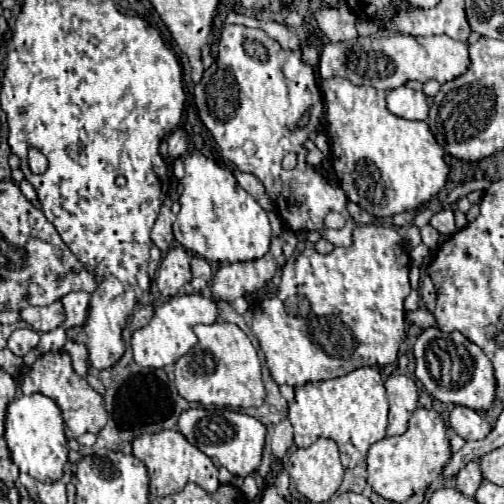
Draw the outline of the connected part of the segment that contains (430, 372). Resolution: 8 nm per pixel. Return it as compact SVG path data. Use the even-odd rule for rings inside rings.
M429 327L421 331L421 335L415 341L413 347L415 355L415 377L423 383L425 391L431 393L441 403L453 403L453 405L465 405L469 409L487 411L493 405L495 399L495 377L493 367L487 355L473 345L471 341L457 337L449 339L445 343L445 333L437 327Z

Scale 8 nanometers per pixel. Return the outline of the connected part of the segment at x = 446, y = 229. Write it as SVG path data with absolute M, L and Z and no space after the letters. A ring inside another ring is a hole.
M441 209L441 211L437 211L437 213L431 217L431 225L433 225L441 235L451 235L451 233L457 231L451 209Z

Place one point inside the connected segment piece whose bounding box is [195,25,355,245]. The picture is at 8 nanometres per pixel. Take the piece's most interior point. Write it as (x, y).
(252, 104)

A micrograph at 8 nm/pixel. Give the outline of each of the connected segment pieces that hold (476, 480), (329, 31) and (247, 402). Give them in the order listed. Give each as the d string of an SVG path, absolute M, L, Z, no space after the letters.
M477 461L467 463L467 465L457 473L457 489L459 489L465 497L473 497L481 483L483 483L483 477L481 477L481 469L479 469L479 463L477 463Z
M319 7L313 13L317 27L329 37L329 41L347 41L351 37L357 37L357 15L347 7Z
M231 323L197 325L195 335L199 343L175 363L175 387L187 401L201 405L219 405L231 409L261 407L265 387L261 381L261 363L249 337Z

